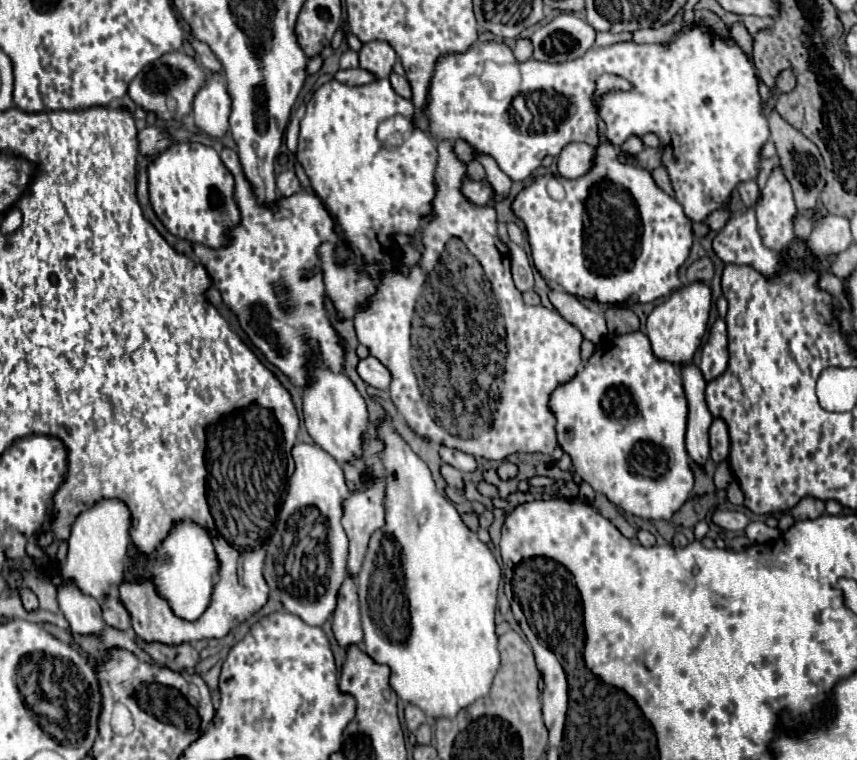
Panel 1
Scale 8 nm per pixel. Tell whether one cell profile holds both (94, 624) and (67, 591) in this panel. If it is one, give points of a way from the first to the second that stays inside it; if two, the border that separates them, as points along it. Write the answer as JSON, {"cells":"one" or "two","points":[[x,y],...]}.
{"cells":"one","points":[[81,605]]}

